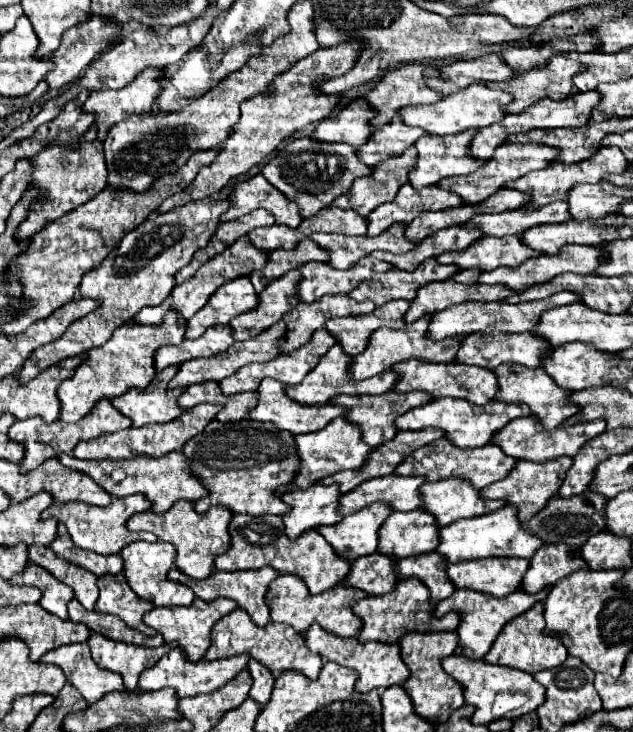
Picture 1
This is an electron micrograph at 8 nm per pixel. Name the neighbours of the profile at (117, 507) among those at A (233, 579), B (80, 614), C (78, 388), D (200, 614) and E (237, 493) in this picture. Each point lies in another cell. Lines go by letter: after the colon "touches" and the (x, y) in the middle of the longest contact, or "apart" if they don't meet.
A: apart
B: apart
C: apart
D: apart
E: apart

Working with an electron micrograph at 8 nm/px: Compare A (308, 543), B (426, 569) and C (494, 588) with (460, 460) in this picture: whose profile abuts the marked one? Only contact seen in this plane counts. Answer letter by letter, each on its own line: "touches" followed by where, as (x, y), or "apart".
A: apart
B: apart
C: apart

